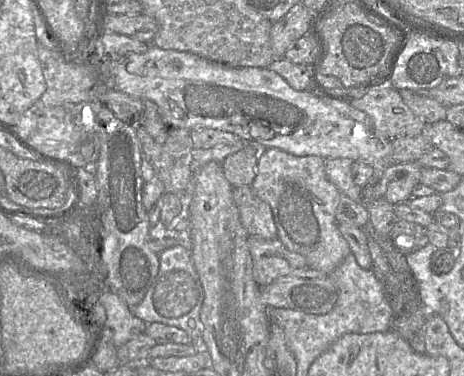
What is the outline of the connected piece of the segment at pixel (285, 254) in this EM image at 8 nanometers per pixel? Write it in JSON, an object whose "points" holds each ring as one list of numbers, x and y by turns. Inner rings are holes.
{"points":[[249,236,248,247,253,262,253,278,259,286,269,285,295,269,308,267,302,255,288,250,277,237]]}

